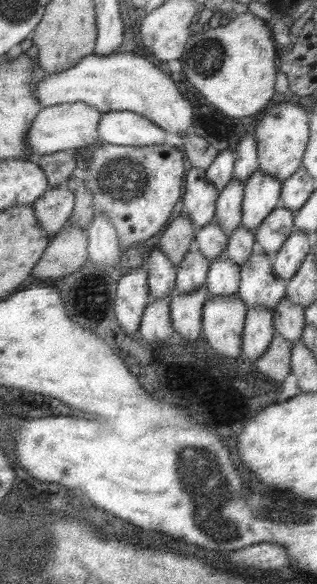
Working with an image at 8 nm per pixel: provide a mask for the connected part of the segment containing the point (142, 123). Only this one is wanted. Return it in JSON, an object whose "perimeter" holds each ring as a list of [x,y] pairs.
{"perimeter":[[[128,111],[102,113],[98,120],[99,142],[117,146],[164,144],[166,132],[155,123]]]}

